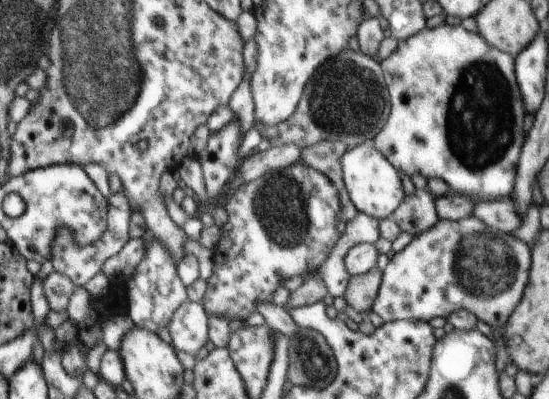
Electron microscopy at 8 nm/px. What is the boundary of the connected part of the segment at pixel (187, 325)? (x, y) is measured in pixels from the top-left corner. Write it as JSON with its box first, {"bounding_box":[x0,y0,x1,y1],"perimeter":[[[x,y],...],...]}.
{"bounding_box":[166,299,210,357],"perimeter":[[[188,299],[182,303],[166,327],[172,337],[173,348],[195,357],[201,355],[204,345],[210,341],[208,318],[202,302]]]}

